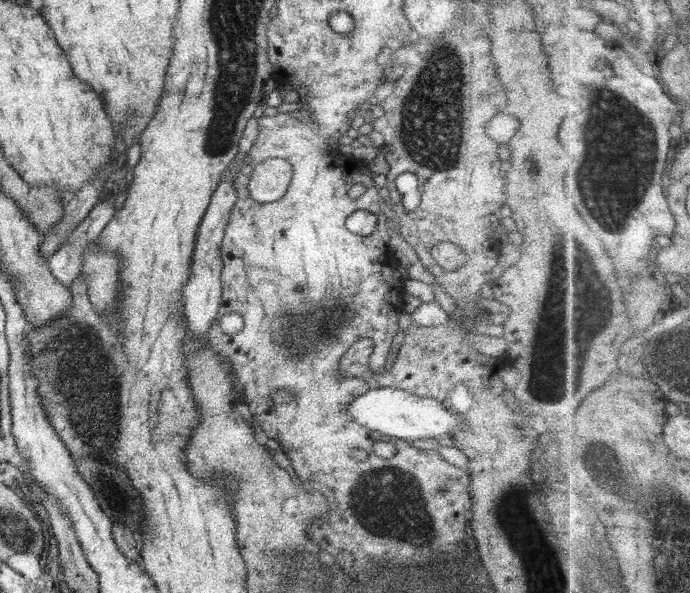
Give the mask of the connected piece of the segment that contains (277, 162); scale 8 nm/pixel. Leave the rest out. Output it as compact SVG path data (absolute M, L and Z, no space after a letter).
M267 158L257 164L249 176L247 187L259 204L280 200L293 177L293 166L283 158Z

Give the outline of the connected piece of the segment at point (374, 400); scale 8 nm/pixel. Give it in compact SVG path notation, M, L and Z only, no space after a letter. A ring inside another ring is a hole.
M370 389L349 405L348 415L352 417L352 421L389 438L396 437L406 441L451 436L460 422L456 414L444 409L437 400L422 398L402 389Z

